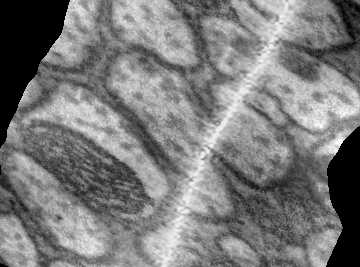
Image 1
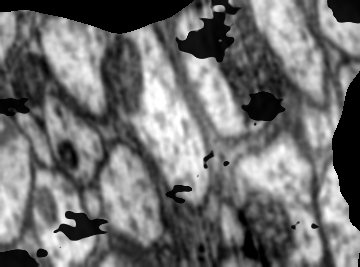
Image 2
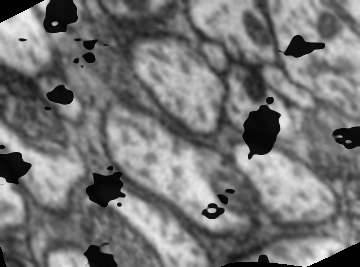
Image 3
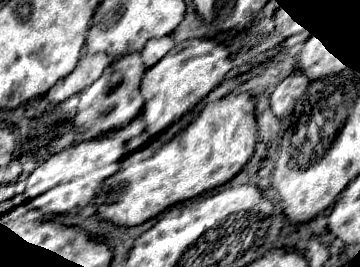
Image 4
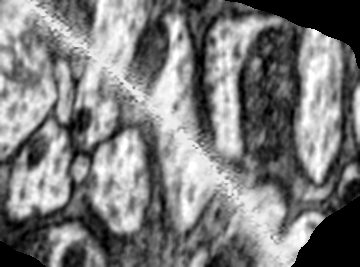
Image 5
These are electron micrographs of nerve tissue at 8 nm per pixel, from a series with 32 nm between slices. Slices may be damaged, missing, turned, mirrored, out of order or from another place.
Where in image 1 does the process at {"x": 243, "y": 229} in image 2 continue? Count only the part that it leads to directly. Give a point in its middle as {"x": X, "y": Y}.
{"x": 235, "y": 249}

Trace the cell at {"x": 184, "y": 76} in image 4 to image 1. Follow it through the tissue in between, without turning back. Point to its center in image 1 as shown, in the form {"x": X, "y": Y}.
{"x": 256, "y": 150}

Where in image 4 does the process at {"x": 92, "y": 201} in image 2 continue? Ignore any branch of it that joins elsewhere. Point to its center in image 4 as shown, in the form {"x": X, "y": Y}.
{"x": 153, "y": 54}

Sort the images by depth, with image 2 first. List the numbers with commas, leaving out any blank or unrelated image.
2, 5, 3, 4, 1

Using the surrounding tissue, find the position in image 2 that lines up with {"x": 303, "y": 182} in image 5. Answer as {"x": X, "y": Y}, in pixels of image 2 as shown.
{"x": 312, "y": 116}

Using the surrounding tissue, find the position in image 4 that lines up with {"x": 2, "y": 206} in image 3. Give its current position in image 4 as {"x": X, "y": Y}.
{"x": 351, "y": 224}

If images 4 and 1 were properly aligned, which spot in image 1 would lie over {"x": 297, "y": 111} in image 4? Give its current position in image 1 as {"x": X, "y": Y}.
{"x": 221, "y": 263}

